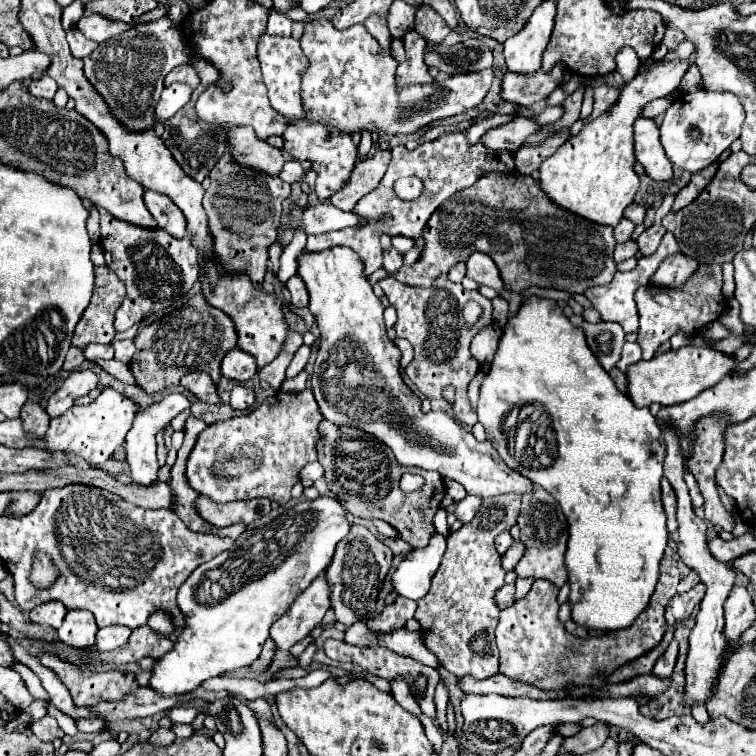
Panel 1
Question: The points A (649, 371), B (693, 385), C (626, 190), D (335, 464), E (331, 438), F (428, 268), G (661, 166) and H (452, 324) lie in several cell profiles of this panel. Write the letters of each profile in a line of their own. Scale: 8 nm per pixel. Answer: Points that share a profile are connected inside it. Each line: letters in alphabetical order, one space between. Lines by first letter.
A B
C
D E
F
G
H

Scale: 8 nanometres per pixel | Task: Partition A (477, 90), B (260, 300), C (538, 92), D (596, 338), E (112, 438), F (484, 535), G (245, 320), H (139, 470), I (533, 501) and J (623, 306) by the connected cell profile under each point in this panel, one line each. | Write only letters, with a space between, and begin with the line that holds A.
A
B G
C
D
E
F
H
I
J

